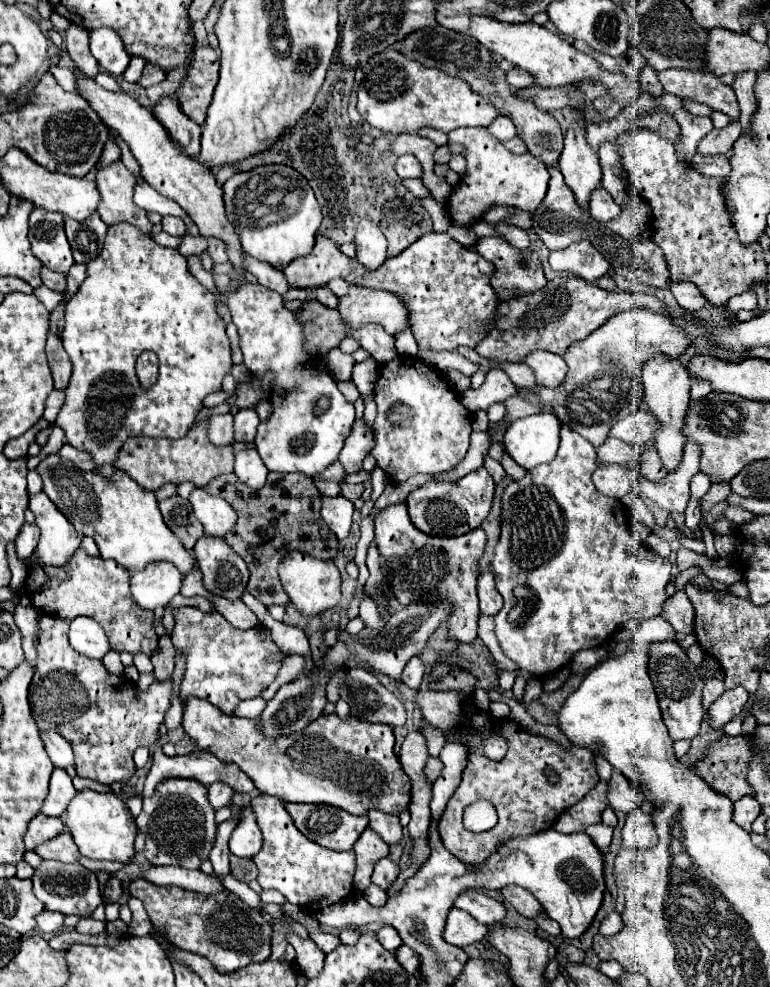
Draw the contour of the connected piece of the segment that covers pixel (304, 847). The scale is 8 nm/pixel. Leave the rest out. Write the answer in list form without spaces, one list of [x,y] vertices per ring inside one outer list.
[[[258,796],[252,802],[256,824],[264,834],[262,850],[252,858],[258,866],[258,884],[268,890],[274,888],[286,896],[290,904],[310,906],[310,912],[318,912],[330,904],[344,900],[352,892],[352,878],[356,870],[354,852],[334,852],[318,844],[312,844],[288,816],[284,804],[274,796]]]

